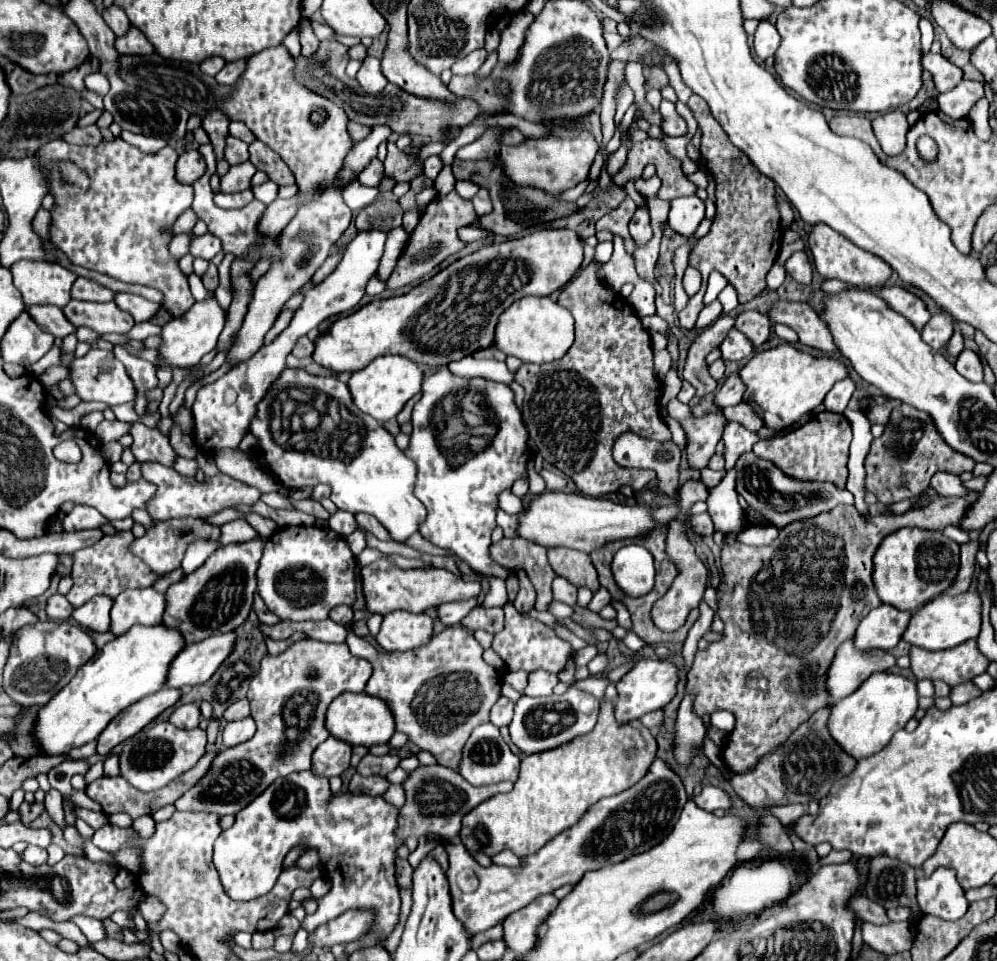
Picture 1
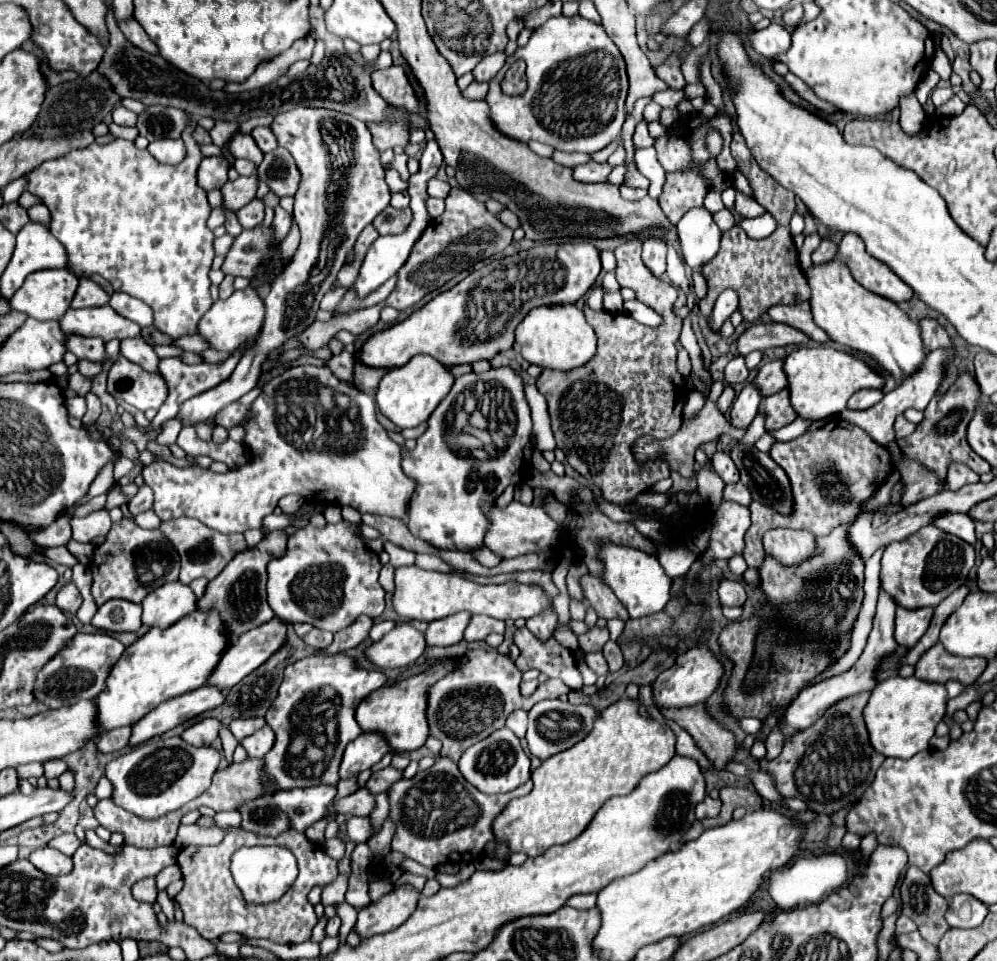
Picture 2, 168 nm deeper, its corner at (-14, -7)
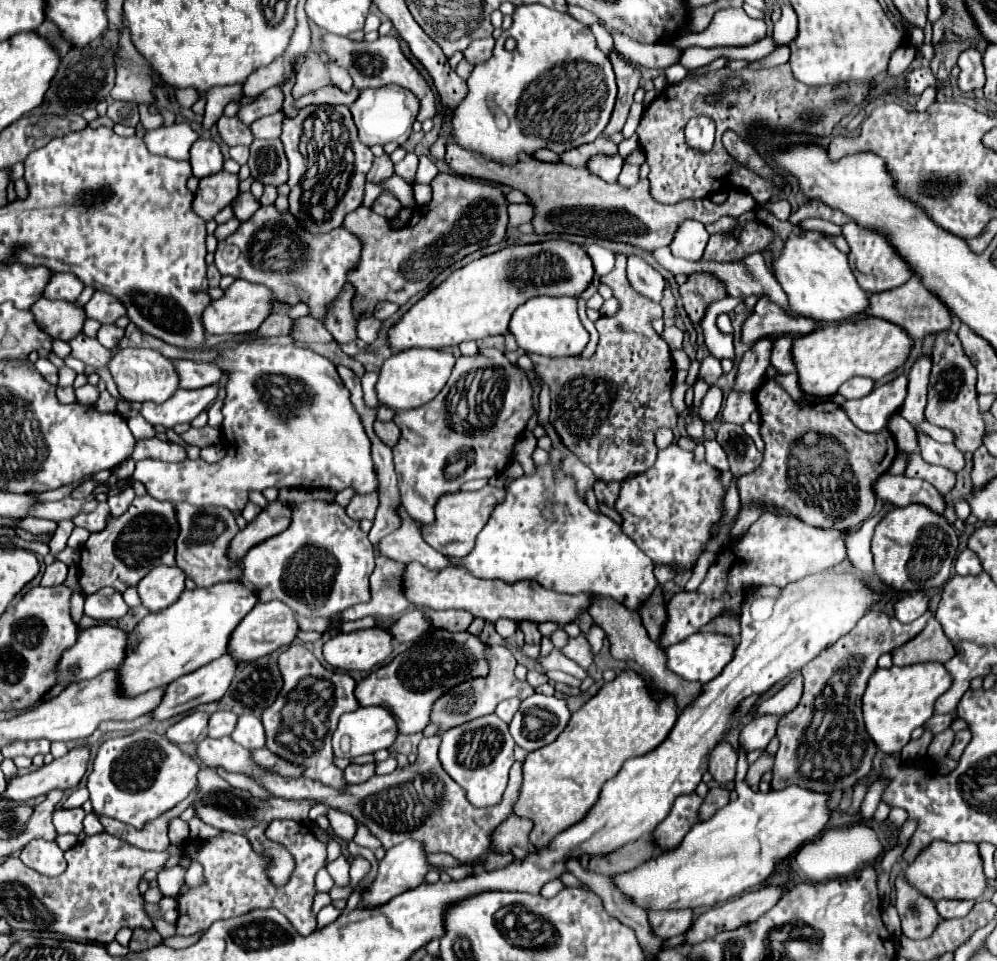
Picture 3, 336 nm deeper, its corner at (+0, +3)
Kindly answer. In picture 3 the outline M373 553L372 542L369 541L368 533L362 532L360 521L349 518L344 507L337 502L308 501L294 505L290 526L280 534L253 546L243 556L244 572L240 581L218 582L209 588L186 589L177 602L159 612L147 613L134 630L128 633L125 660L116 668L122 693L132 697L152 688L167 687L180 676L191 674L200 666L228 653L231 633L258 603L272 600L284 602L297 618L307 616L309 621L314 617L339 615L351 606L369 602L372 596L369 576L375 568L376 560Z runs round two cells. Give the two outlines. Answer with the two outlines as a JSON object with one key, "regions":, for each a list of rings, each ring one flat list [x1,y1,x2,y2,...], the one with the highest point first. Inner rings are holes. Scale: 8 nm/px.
{"regions":[[[308,501,294,505,290,526,280,534,267,538,264,542,250,548,242,558,244,572,241,583,256,592,260,603,277,600,284,602,294,611,297,618,307,616,307,621,314,617,332,617,339,615,359,603,371,599,369,576,375,568,375,556,368,533,362,532,360,521,352,520,337,502]],[[240,581,218,582,209,588,196,587,193,590,184,590,177,602,170,604,164,610,156,613,147,613,145,617,128,633,128,649,121,666,118,666,118,682,123,694,129,697,143,694,152,688,167,687,170,682,180,676,191,674,200,666,228,653,231,633,237,629,241,620,260,603,256,592,249,589]]]}

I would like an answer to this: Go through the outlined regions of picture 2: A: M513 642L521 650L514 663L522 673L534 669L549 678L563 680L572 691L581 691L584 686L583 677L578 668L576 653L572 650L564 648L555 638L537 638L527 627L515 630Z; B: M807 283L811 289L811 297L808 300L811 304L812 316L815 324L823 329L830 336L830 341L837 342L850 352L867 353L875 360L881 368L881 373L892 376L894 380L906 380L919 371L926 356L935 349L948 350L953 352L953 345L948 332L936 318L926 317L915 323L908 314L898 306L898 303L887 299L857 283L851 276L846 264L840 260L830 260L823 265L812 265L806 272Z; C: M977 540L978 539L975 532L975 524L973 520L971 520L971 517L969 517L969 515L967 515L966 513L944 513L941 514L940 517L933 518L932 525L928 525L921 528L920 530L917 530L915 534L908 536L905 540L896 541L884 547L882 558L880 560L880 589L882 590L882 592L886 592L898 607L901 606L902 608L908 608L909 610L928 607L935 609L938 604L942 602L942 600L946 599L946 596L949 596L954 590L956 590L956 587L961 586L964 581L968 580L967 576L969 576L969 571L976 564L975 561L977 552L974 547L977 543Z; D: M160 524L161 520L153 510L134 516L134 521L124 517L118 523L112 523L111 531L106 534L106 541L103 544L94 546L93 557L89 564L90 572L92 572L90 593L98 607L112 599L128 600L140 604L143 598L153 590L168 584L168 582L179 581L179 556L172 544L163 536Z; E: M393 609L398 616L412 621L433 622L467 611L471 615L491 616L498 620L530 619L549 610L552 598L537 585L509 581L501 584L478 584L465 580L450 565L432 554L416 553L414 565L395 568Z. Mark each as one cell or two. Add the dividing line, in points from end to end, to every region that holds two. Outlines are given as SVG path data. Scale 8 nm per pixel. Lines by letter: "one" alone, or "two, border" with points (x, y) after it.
A: one
B: two, border (920, 323), (922, 342), (930, 350)
C: two, border (933, 523), (936, 527), (956, 535), (973, 547)
D: two, border (133, 521), (146, 529), (159, 529)
E: two, border (413, 565), (427, 570), (453, 572)

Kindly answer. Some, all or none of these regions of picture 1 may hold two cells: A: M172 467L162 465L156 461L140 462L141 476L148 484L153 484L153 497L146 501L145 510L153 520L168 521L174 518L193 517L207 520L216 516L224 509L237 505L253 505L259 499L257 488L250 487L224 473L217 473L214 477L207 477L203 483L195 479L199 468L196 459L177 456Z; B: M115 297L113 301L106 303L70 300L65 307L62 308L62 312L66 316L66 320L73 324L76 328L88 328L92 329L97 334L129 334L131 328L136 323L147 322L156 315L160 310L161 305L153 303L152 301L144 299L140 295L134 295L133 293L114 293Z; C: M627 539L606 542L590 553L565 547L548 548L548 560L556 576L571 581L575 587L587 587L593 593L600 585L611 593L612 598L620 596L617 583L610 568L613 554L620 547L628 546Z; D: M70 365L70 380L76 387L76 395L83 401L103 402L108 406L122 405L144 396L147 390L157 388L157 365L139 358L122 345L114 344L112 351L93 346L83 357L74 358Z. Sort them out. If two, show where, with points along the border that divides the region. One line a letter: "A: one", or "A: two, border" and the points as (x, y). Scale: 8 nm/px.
A: two, border (171, 467), (185, 476), (194, 477)
B: two, border (113, 301), (120, 309), (128, 312), (136, 322)
C: two, border (588, 553), (589, 562), (596, 572), (597, 580), (600, 584)
D: two, border (112, 351), (113, 355), (124, 366), (138, 395)

